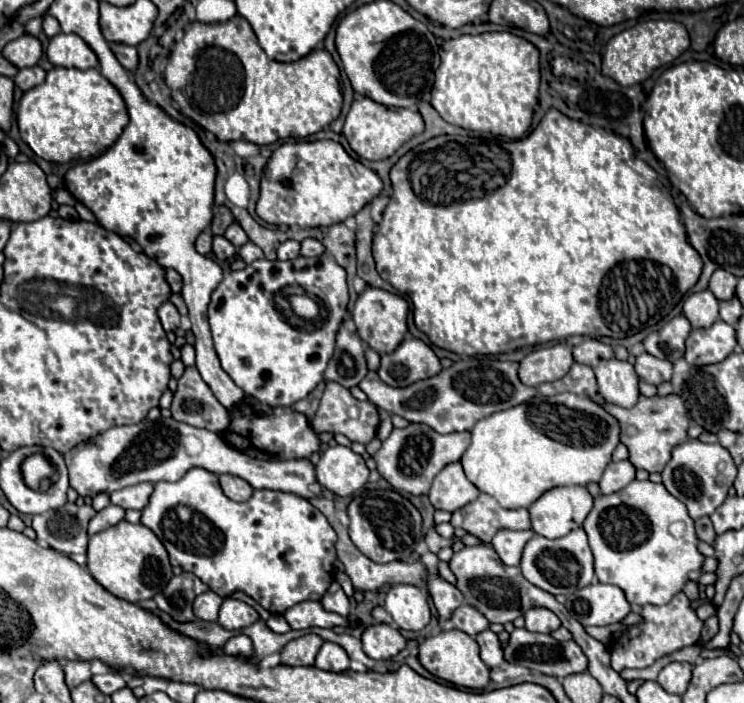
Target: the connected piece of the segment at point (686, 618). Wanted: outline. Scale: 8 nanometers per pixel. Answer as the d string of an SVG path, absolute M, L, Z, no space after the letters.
M677 593L667 605L643 605L641 607L641 623L635 623L623 631L619 639L609 645L611 651L611 667L615 671L623 669L645 669L653 665L659 657L675 653L683 647L697 645L701 637L703 621L697 617L691 607L691 599L685 593Z

